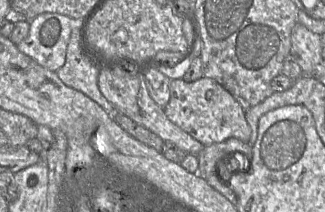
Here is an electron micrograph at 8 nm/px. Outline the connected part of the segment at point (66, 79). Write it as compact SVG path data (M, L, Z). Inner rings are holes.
M77 26L74 27L67 46L65 64L56 73L65 85L91 98L114 119L114 114L118 111L104 97L98 86L99 71L100 69L81 53Z

